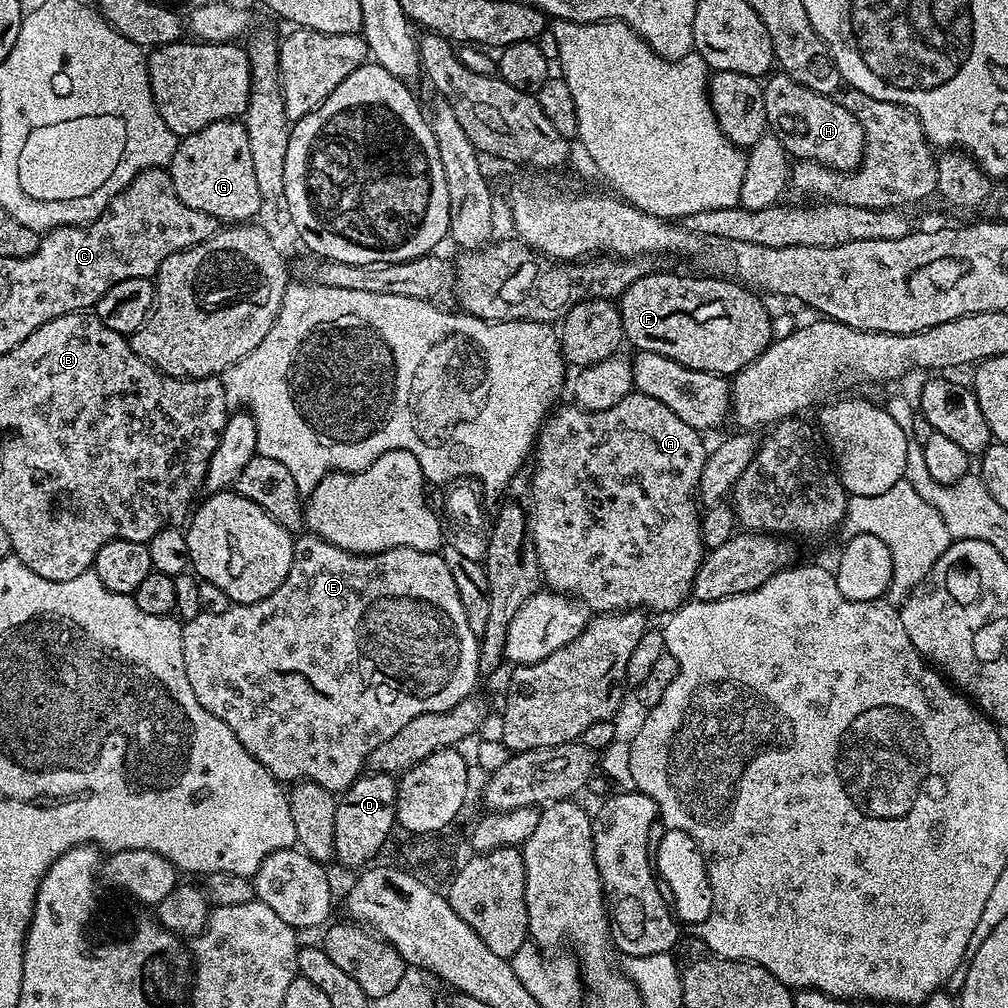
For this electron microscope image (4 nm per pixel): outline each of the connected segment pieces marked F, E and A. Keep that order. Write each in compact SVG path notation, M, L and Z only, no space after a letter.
M653 270L638 278L638 282L618 297L624 339L629 345L633 344L636 352L662 354L684 368L731 378L754 362L754 358L761 356L772 343L772 316L753 289L734 280L707 275L679 276L676 272Z
M300 534L295 537L292 546L290 574L286 574L286 582L282 582L282 586L278 586L278 590L274 590L274 594L270 594L253 604L233 604L232 607L226 610L226 614L206 614L205 612L200 612L198 618L189 620L183 625L183 630L182 654L186 662L186 678L190 678L190 690L194 690L194 698L198 698L198 702L202 702L202 706L206 710L210 710L210 714L214 714L214 718L222 718L222 722L226 722L226 726L230 726L230 730L234 730L238 742L242 742L242 746L246 746L246 750L250 750L250 754L254 754L254 758L258 762L262 762L262 766L266 766L266 770L270 770L270 774L276 780L281 782L313 780L318 786L322 786L326 790L337 794L343 793L344 789L349 788L354 781L360 779L368 763L368 755L374 750L374 746L378 746L383 740L390 738L390 734L402 730L402 726L406 726L406 722L410 722L410 718L414 718L418 714L445 712L454 706L458 706L458 702L462 702L477 691L476 679L482 676L478 634L474 630L470 630L469 624L466 623L466 610L462 610L462 598L458 598L458 586L454 586L454 574L450 574L450 566L446 566L444 557L439 551L423 552L413 548L391 548L385 552L357 554L342 550L338 546L326 542L321 536Z
M635 390L629 392L626 398L622 398L618 406L610 406L610 410L588 412L575 406L559 408L557 407L547 417L546 427L538 440L540 457L536 460L532 480L530 476L530 488L532 484L530 539L536 549L536 560L540 563L543 583L551 591L563 592L579 600L585 608L596 614L629 610L671 613L689 599L692 583L706 555L706 547L700 533L702 512L698 507L697 496L702 470L709 453L709 449L704 448L703 438L700 437L703 435L697 429L686 426L686 422L682 422L682 418L678 418L678 414L670 410L670 406L662 406L658 398L650 398L650 394L642 394Z

